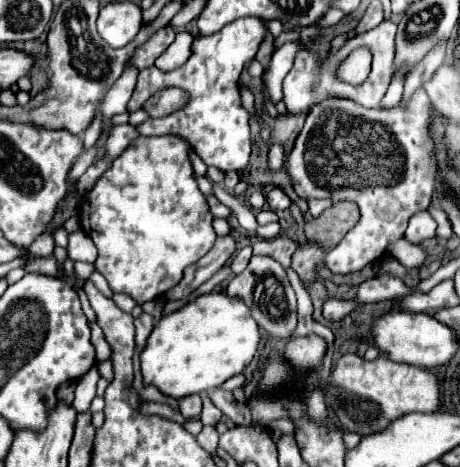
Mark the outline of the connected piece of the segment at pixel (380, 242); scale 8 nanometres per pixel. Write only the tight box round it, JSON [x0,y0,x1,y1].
[287,88,437,282]

